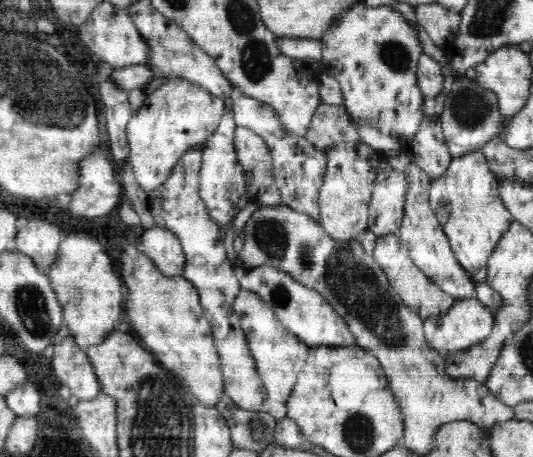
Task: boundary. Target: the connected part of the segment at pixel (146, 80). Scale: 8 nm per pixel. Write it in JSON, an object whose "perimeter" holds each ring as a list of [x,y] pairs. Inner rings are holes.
{"perimeter":[[[149,65],[127,66],[126,68],[113,69],[111,78],[122,90],[130,92],[135,88],[149,91],[157,83],[166,83],[172,79],[180,79],[181,76],[164,76],[160,81],[158,76],[154,76]]]}

